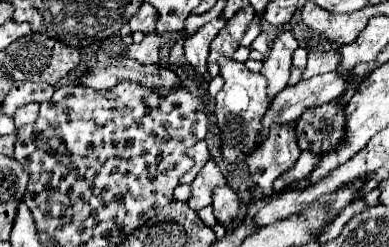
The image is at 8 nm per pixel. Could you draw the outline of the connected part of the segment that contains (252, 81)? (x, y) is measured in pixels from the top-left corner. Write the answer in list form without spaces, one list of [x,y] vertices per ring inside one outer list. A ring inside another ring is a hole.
[[[220,58],[220,74],[224,78],[222,90],[216,94],[216,126],[220,128],[220,154],[226,164],[246,162],[260,146],[262,118],[272,100],[266,92],[266,78],[250,72],[244,64],[232,58]]]

